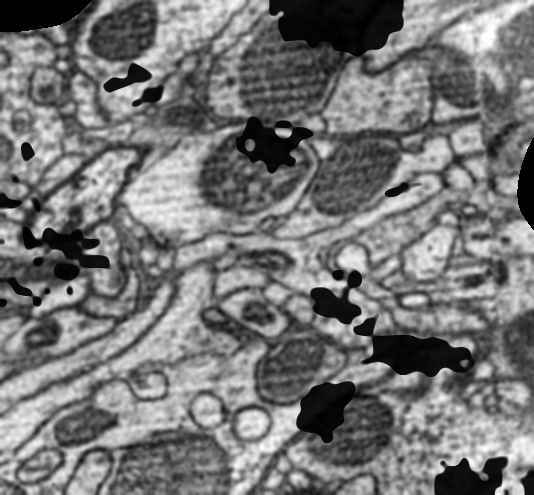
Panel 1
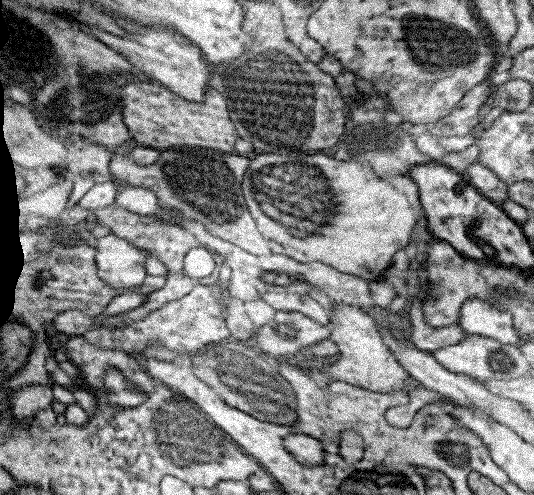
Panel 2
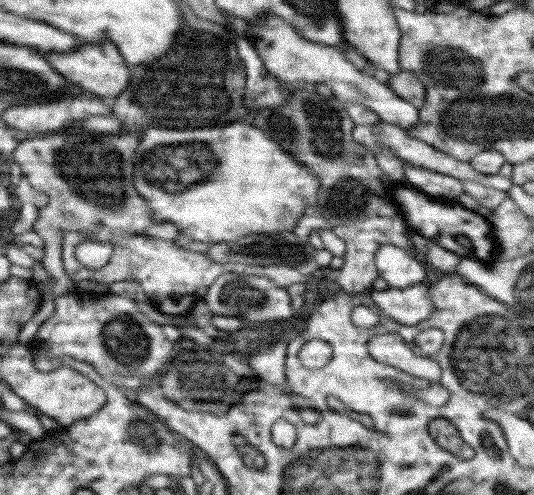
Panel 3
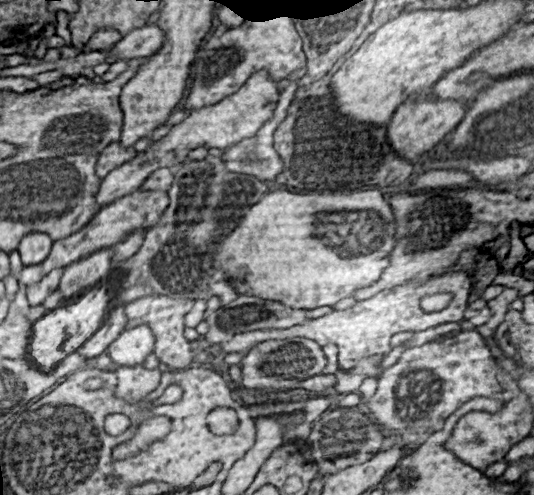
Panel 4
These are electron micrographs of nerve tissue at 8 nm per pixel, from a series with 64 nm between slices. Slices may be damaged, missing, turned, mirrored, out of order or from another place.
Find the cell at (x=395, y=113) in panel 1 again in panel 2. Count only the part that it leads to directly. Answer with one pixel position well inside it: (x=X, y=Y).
(x=162, y=119)

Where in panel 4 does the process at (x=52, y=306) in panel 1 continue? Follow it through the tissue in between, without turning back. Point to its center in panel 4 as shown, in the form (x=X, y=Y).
(x=132, y=346)

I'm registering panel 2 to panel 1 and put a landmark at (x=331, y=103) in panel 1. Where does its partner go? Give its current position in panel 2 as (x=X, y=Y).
(x=232, y=128)

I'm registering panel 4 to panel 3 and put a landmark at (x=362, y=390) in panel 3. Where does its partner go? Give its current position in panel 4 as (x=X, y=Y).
(x=183, y=467)

